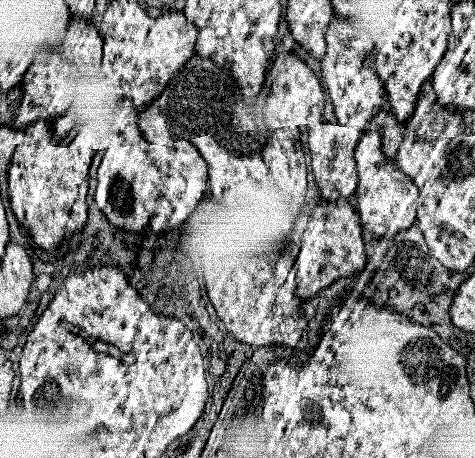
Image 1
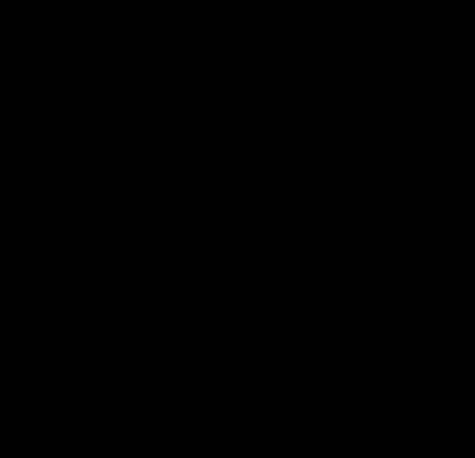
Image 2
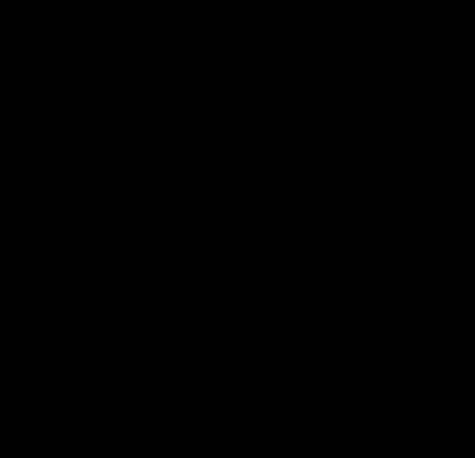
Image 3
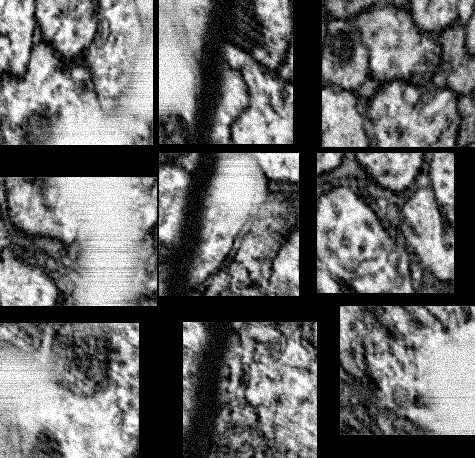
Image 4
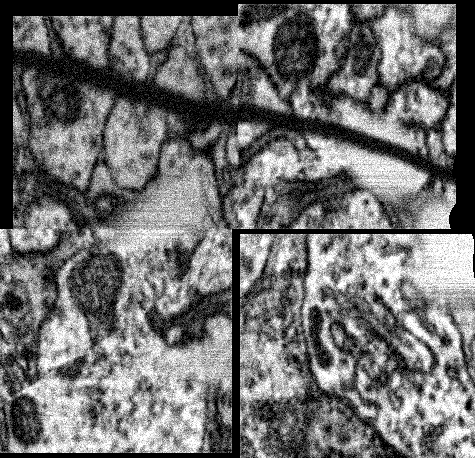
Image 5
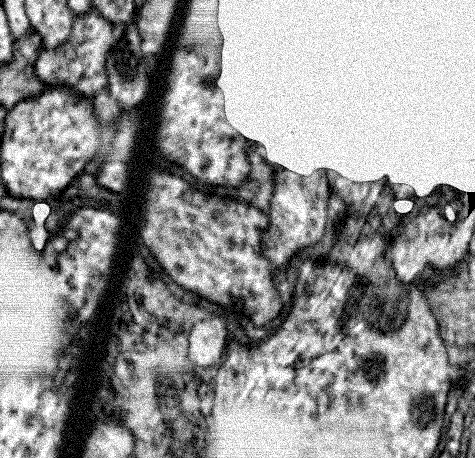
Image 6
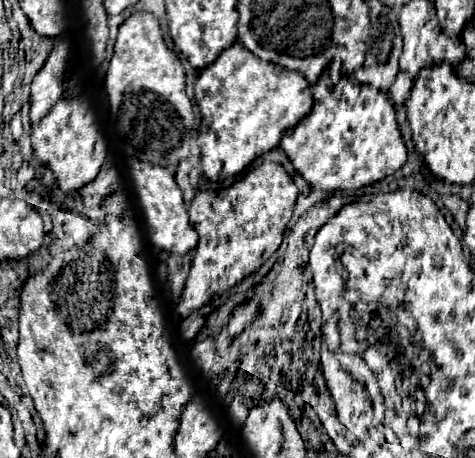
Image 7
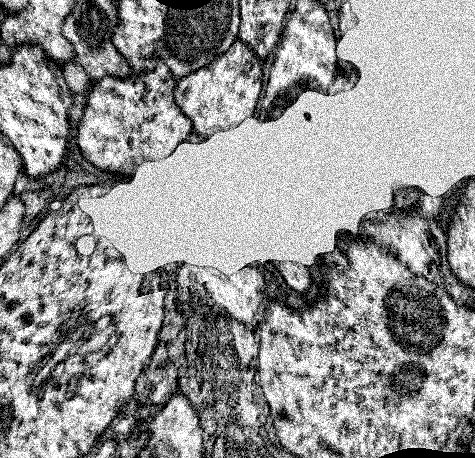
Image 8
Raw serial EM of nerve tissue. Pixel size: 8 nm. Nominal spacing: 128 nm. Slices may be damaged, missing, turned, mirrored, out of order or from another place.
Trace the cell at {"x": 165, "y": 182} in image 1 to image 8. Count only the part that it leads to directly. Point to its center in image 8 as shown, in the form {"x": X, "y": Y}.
{"x": 135, "y": 130}

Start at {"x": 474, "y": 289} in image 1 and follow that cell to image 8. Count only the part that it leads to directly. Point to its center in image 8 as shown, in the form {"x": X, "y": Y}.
{"x": 474, "y": 256}

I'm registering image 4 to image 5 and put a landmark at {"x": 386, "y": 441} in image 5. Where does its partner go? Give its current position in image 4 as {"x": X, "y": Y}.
{"x": 402, "y": 409}

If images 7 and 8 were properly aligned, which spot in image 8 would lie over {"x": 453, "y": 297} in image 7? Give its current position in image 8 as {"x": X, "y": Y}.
{"x": 7, "y": 299}

